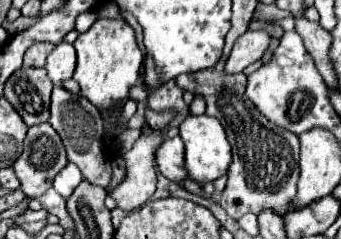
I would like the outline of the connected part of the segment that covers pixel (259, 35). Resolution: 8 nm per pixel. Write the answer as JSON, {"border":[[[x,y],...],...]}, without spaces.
{"border":[[[248,30],[234,44],[232,54],[226,60],[226,74],[242,72],[248,64],[262,58],[266,48],[268,48],[268,34],[262,30],[258,30],[258,32]]]}

